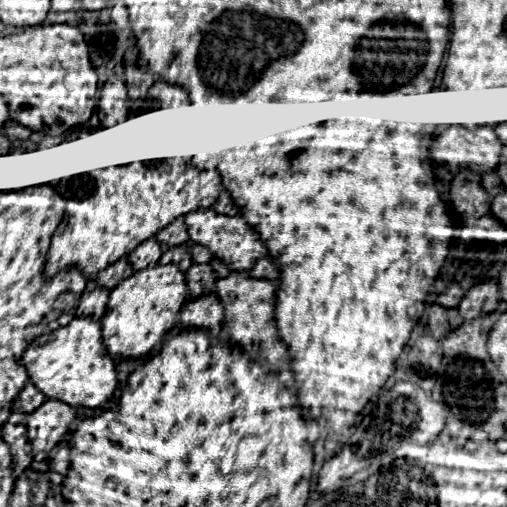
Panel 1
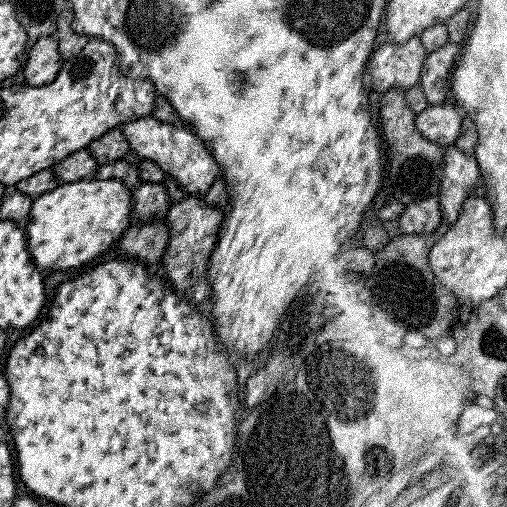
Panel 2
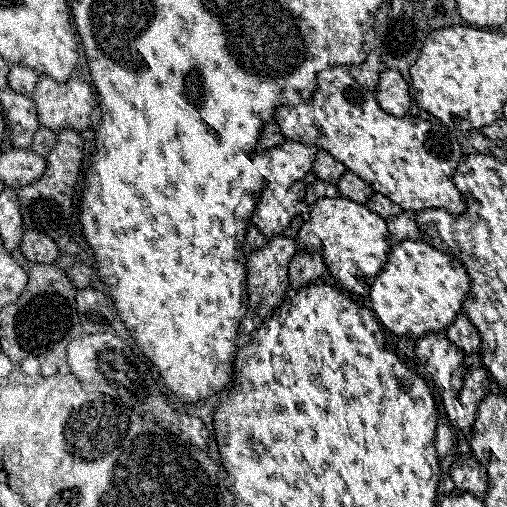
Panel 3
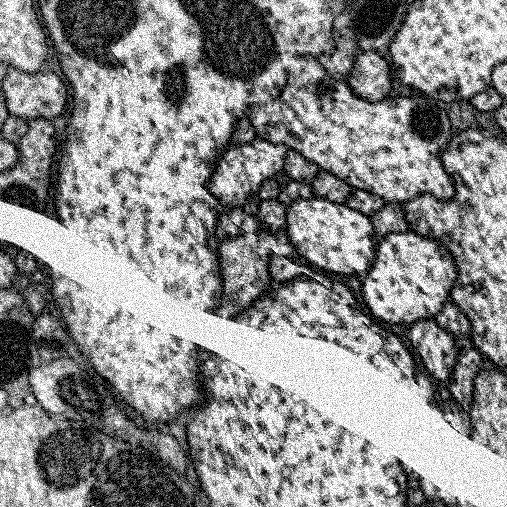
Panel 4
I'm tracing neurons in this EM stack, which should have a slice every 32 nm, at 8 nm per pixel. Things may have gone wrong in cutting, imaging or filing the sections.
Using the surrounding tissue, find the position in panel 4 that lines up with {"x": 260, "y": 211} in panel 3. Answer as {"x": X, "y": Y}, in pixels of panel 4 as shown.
{"x": 214, "y": 180}

